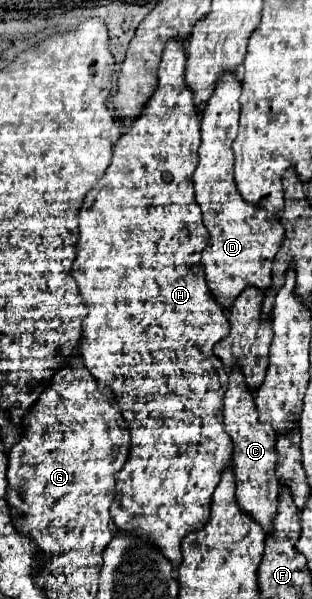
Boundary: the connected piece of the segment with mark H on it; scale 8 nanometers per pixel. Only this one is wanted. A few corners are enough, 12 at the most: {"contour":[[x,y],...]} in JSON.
{"contour":[[186,52],[80,216],[110,508],[178,568],[232,464]]}

